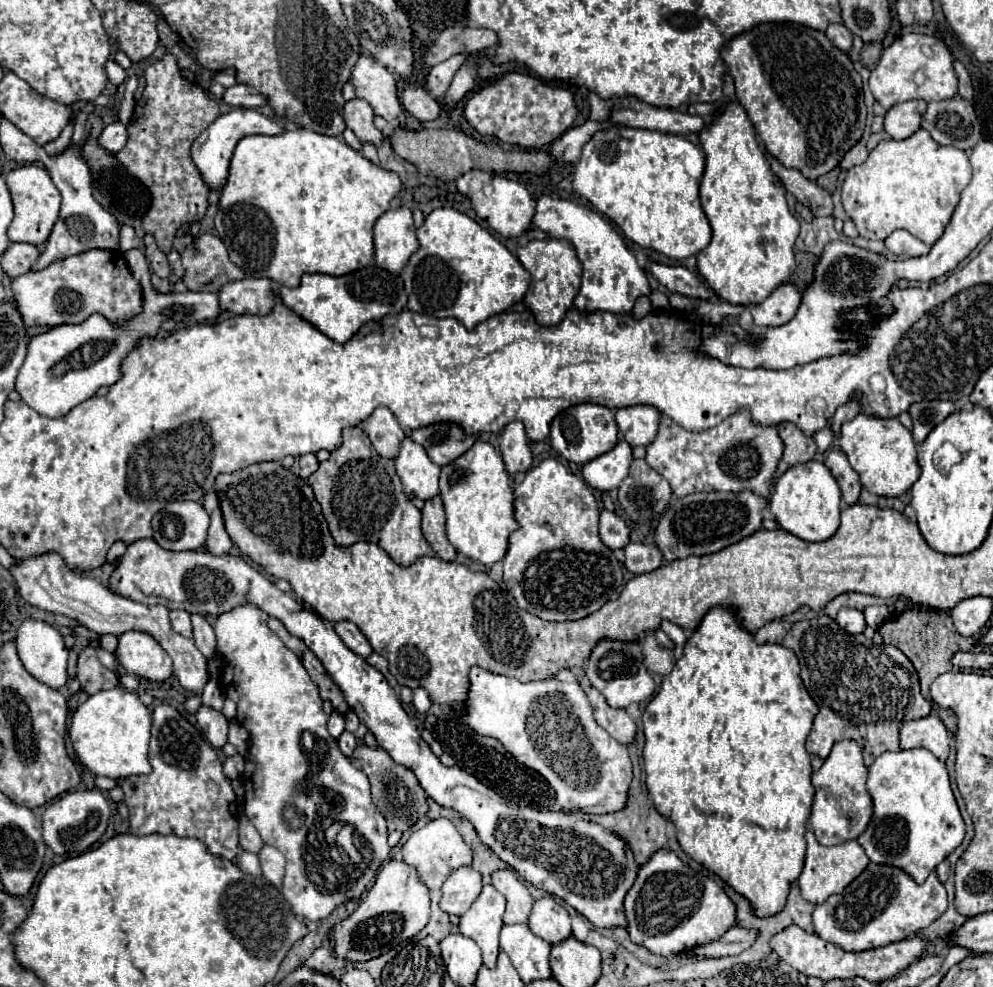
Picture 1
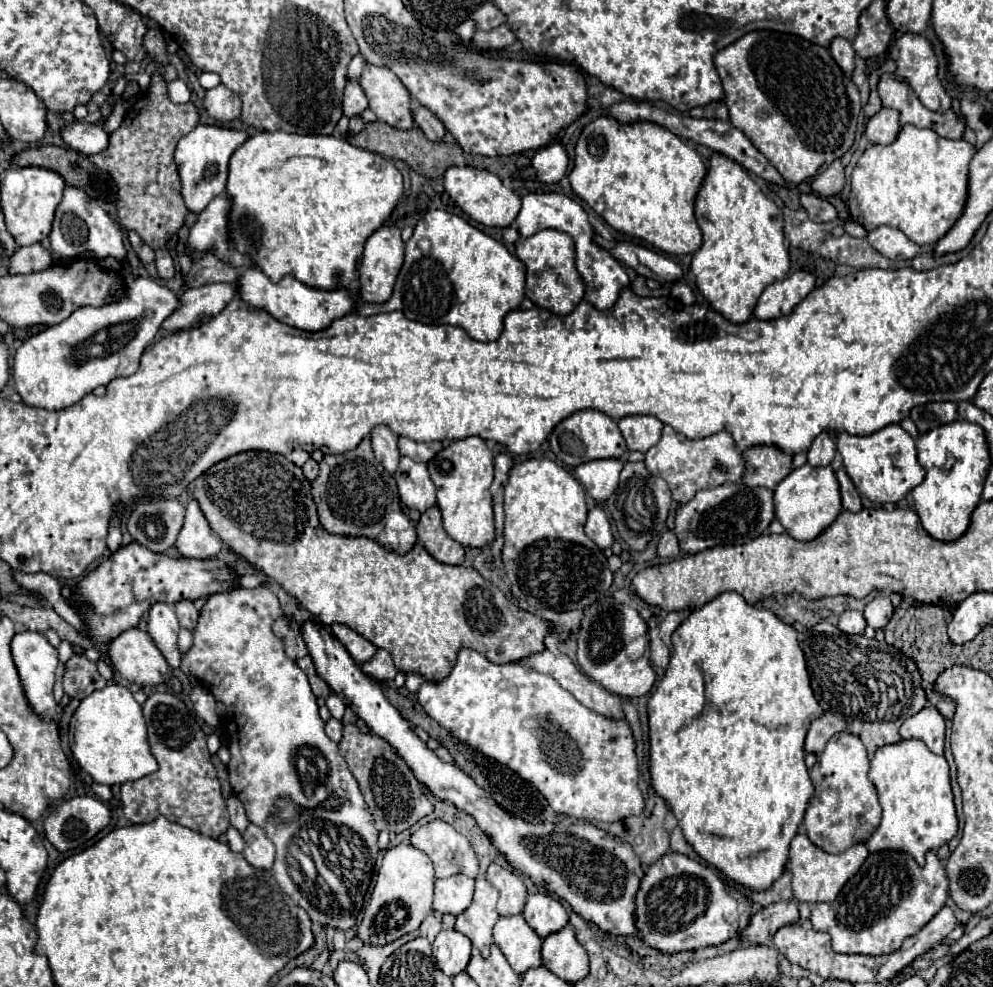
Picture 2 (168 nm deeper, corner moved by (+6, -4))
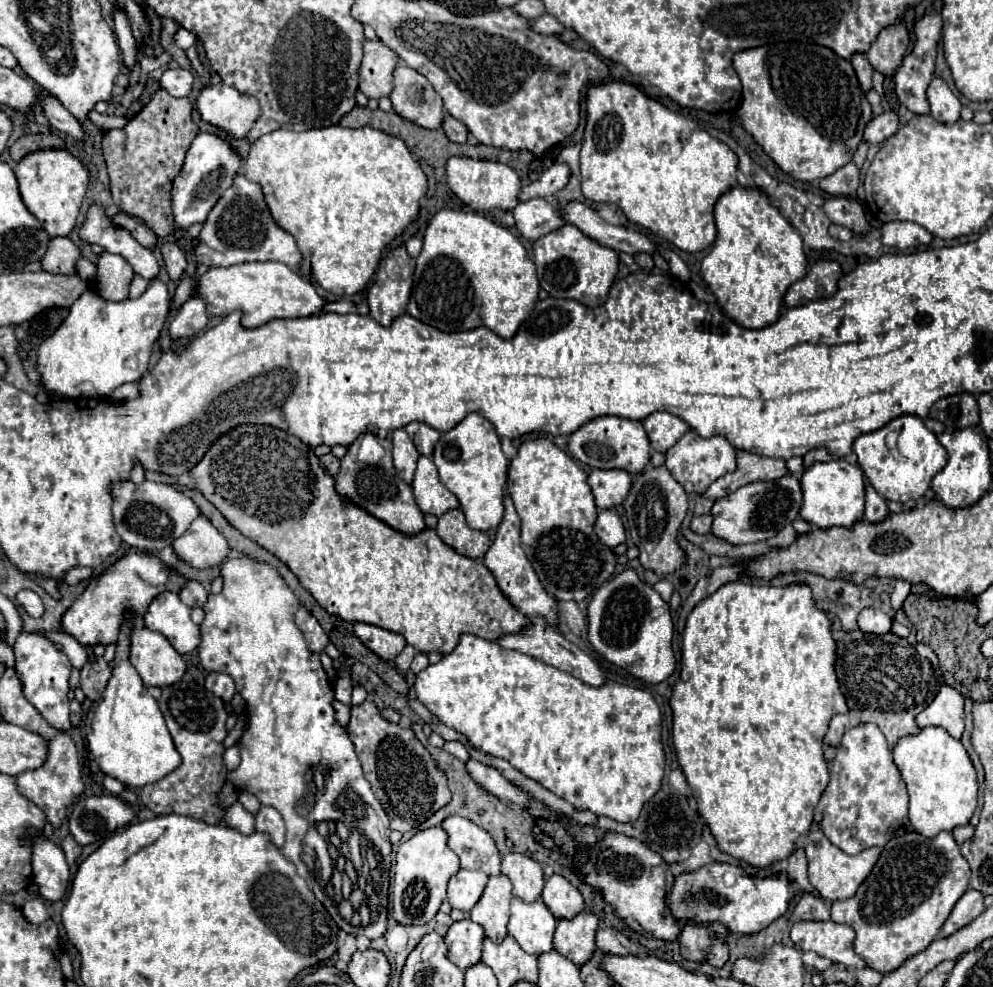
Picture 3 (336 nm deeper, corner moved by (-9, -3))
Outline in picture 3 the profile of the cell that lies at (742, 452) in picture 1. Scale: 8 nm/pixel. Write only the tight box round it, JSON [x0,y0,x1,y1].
[666,430,736,494]

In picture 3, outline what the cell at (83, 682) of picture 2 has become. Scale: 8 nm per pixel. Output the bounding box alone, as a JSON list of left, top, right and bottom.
[80,656,112,700]

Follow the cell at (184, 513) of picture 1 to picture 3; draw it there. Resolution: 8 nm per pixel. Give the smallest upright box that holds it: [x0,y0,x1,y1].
[112,480,200,552]

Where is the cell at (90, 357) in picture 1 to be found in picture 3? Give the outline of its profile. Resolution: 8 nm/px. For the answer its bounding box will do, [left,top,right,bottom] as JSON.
[36,258,168,398]

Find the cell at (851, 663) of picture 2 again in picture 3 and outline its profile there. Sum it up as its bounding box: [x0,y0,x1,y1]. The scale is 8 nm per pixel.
[824,630,942,748]

